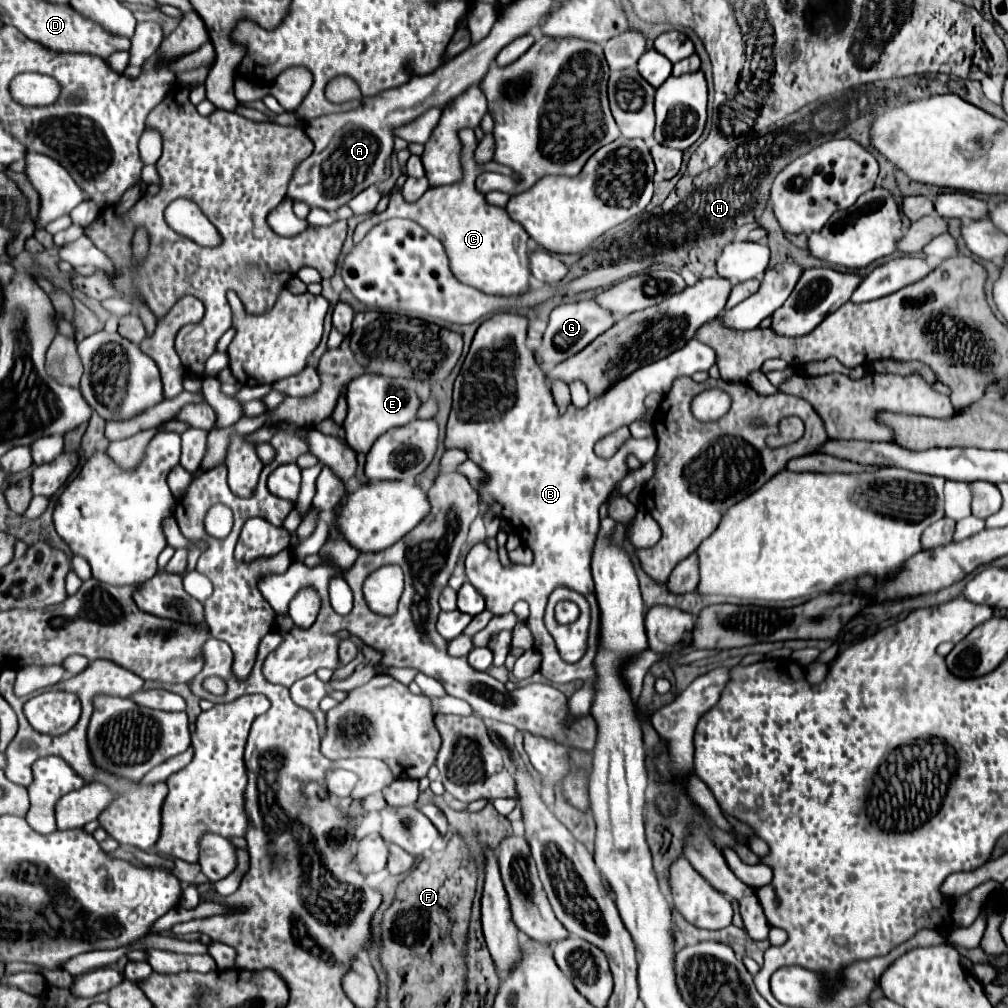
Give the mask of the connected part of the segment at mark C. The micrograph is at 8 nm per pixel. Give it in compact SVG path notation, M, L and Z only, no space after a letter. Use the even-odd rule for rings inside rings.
M465 128L459 132L459 140L463 146L463 178L449 186L437 186L429 188L417 202L407 204L401 196L401 192L395 192L391 196L391 202L385 212L373 214L361 224L357 224L353 242L361 242L363 236L379 222L389 218L407 218L417 224L421 224L429 234L433 234L437 240L443 242L451 270L463 284L469 284L473 288L479 288L489 294L497 296L517 296L529 288L529 254L527 254L527 232L525 228L511 220L507 210L489 206L485 202L485 196L475 190L475 178L481 172L506 172L513 175L511 178L519 180L519 176L506 166L499 166L497 162L489 164L473 164L473 148L477 148L475 132L471 128Z

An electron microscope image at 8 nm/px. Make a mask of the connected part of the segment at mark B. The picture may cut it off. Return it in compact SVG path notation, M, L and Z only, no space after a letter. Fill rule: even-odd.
M497 314L489 320L485 320L473 338L471 350L461 366L461 372L455 380L455 392L453 392L453 410L449 414L447 422L447 438L445 446L447 448L461 448L469 454L469 458L479 464L487 474L489 480L481 486L481 498L487 502L487 498L495 498L503 506L503 518L509 520L515 530L519 532L521 540L533 550L533 564L511 564L511 566L501 566L497 550L491 550L487 544L477 544L471 548L467 554L465 566L467 566L467 578L469 582L487 582L487 588L483 592L487 600L487 610L493 614L501 616L513 610L515 602L525 600L531 608L529 616L529 628L535 636L535 648L541 652L543 662L541 662L541 674L551 680L551 682L572 682L583 680L583 688L573 696L573 720L587 716L593 706L595 698L595 682L597 682L597 670L595 670L595 656L597 656L598 638L601 630L599 624L599 604L593 592L593 578L591 578L591 568L589 568L589 552L593 550L593 536L597 536L599 528L599 506L611 496L611 492L619 486L619 482L629 474L627 466L627 456L637 454L643 450L651 450L651 446L621 446L617 454L609 460L595 456L593 446L597 440L607 436L609 432L629 426L631 422L637 420L651 420L651 414L645 408L645 396L651 392L669 392L673 382L681 376L693 376L693 372L709 370L713 364L717 364L717 354L711 346L703 344L701 340L693 338L685 348L679 352L673 352L665 356L665 360L657 360L657 364L647 364L645 368L639 368L629 376L629 380L621 380L613 392L605 392L601 400L591 400L589 406L583 410L577 410L575 406L569 406L565 414L557 412L557 406L553 402L553 396L547 388L545 374L537 366L533 352L525 346L525 336L527 336L527 318L519 314ZM565 584L577 592L581 592L589 604L591 604L591 622L589 628L589 650L587 656L583 656L577 664L565 664L561 656L555 654L555 642L553 636L545 630L543 626L543 614L547 606L547 596L559 586Z

